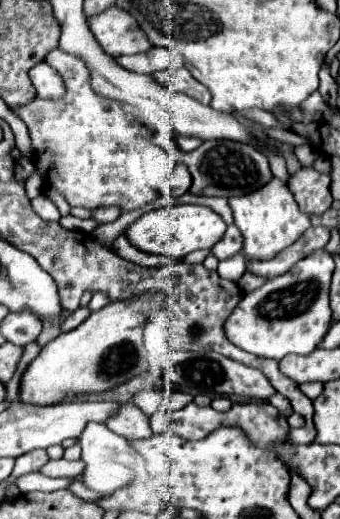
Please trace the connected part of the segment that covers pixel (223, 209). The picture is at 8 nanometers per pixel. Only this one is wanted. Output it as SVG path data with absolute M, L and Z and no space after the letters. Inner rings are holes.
M185 193L181 197L175 199L177 205L181 203L195 203L195 205L211 205L215 209L215 213L219 213L223 217L223 221L227 225L233 223L233 215L231 215L231 207L227 203L227 197L203 197L203 195L193 195L193 193Z

